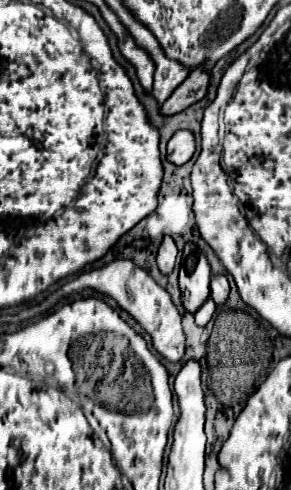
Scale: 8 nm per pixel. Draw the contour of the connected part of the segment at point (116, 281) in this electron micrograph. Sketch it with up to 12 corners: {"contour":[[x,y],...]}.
{"contour":[[116,259],[54,291],[96,289],[112,297],[178,363],[186,353],[182,315],[148,271]]}

